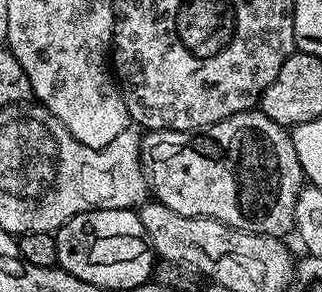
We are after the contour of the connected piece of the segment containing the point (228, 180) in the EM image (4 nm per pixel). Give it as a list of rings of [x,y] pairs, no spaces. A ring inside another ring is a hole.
[[[249,110],[239,112],[233,116],[227,116],[224,120],[212,124],[203,130],[193,130],[190,132],[170,132],[167,130],[152,130],[143,137],[142,159],[144,170],[148,177],[151,191],[156,192],[155,199],[159,203],[165,204],[170,210],[174,210],[183,216],[208,216],[212,220],[221,220],[223,224],[229,224],[232,228],[241,228],[243,232],[257,232],[267,236],[287,237],[287,232],[293,231],[296,222],[296,203],[301,188],[305,187],[306,177],[304,169],[300,167],[300,159],[292,145],[292,137],[281,125],[275,124],[270,118],[266,118],[259,110]]]

